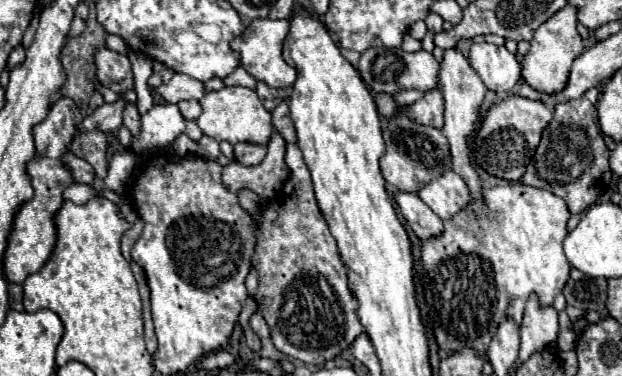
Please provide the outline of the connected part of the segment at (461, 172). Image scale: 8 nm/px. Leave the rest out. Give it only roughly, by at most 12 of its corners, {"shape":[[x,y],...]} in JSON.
{"shape":[[458,48],[444,50],[442,134],[454,172],[484,202],[482,178],[470,162],[470,136],[486,86]]}

